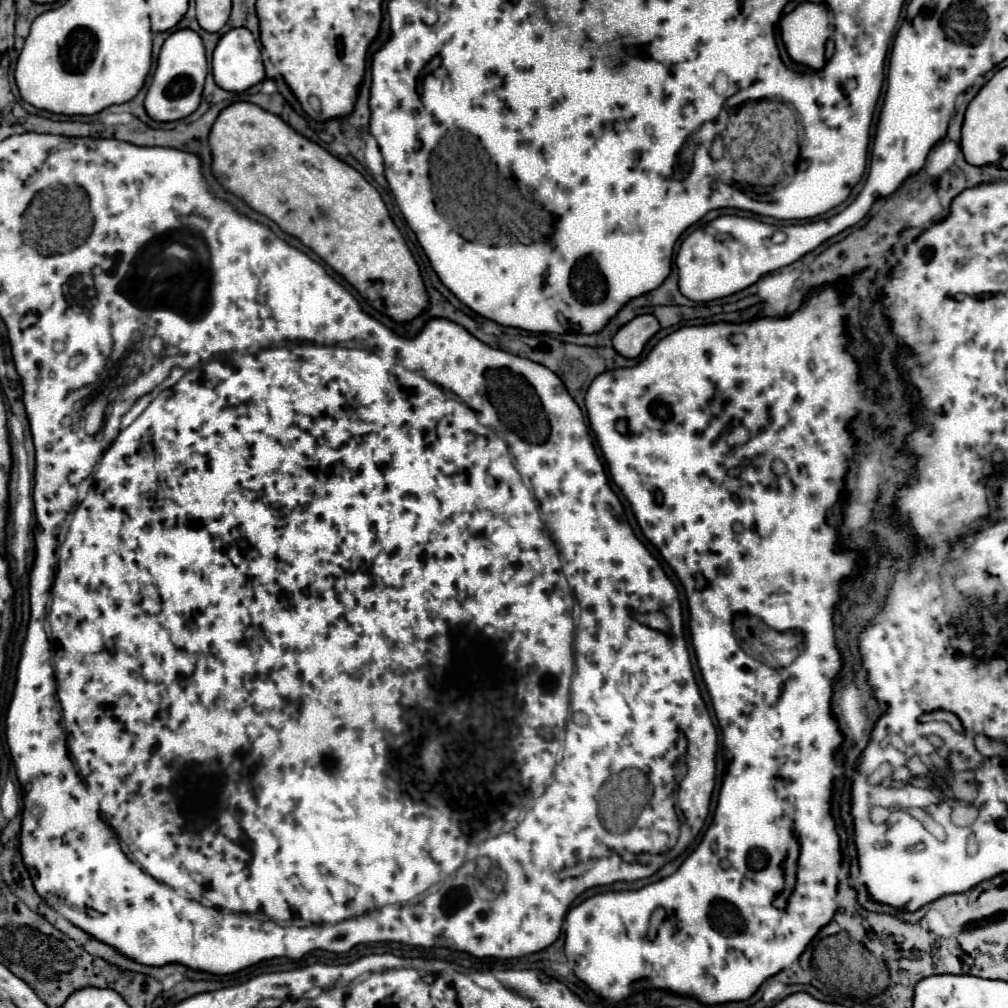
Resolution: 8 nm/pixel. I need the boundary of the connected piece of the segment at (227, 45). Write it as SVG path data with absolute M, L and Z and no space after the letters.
M230 29L220 37L212 55L212 73L222 89L236 93L264 79L260 47L248 29Z

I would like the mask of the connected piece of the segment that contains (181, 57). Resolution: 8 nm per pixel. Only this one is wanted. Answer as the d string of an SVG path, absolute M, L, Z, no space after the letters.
M192 29L174 31L162 45L152 83L146 93L146 111L154 121L178 121L192 115L202 99L202 87L206 79L208 63L204 55L204 43Z

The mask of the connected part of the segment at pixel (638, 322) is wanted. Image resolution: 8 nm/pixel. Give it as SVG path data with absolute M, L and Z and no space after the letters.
M638 315L630 323L618 329L612 337L612 347L622 357L638 357L646 345L646 341L660 329L660 323L654 315Z

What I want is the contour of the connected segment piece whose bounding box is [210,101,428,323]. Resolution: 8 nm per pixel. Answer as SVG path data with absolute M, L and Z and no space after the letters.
M246 101L232 103L218 115L210 131L210 149L214 157L214 175L228 191L242 197L254 211L270 217L282 231L298 237L338 275L342 275L360 295L366 295L368 287L378 283L380 291L376 297L376 309L380 313L398 323L404 323L414 319L428 307L424 281L410 249L406 247L404 237L390 219L380 193L356 169L296 133L278 115L272 115Z

